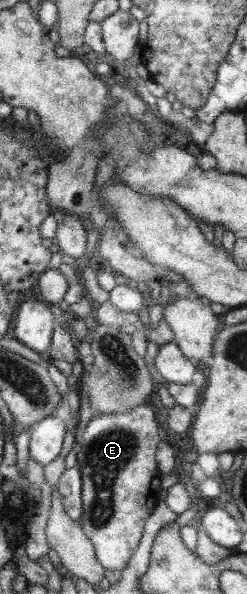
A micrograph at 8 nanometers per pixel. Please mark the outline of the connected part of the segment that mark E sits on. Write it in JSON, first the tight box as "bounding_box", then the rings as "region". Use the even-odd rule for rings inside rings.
{"bounding_box":[76,403,162,571],"region":[[[150,403],[135,405],[122,413],[93,415],[82,430],[82,446],[77,451],[76,466],[81,473],[83,514],[78,522],[93,543],[96,559],[105,570],[122,571],[126,568],[142,539],[146,520],[159,502],[162,473],[157,464],[156,452],[161,439],[154,415]]]}

